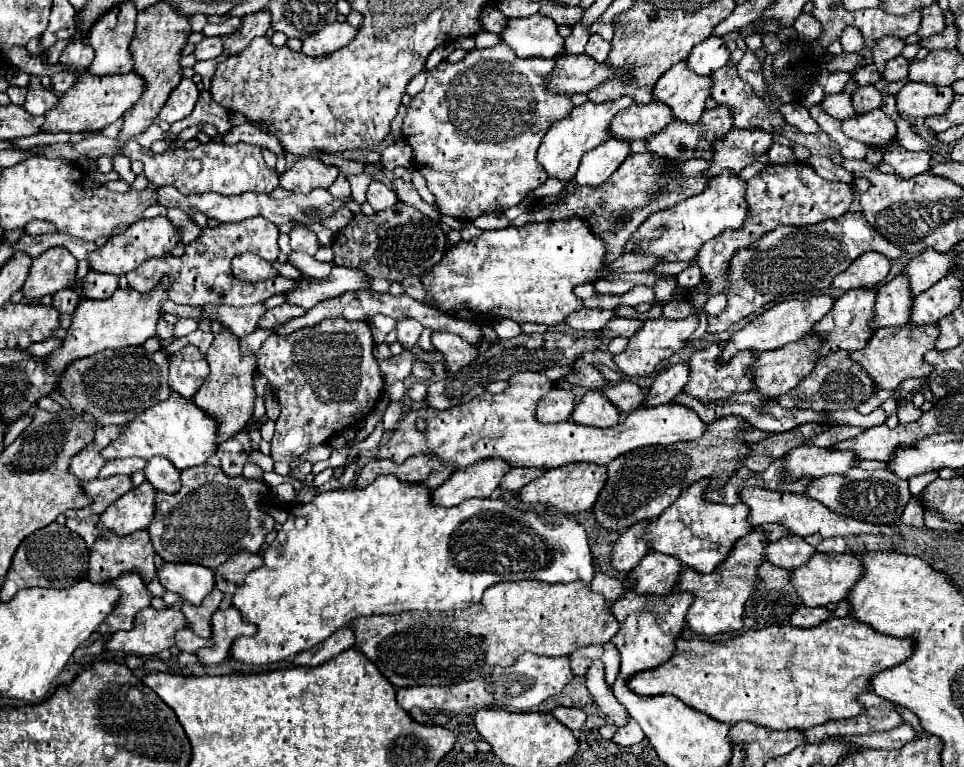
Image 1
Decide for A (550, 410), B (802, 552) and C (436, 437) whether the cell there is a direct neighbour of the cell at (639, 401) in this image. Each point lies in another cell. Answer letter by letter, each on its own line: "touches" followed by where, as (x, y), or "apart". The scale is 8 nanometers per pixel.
A: apart
B: apart
C: touches (637, 408)

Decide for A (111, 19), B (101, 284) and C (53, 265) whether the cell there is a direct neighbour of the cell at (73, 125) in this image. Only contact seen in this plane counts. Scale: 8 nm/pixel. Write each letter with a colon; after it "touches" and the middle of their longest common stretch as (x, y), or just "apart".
A: touches (109, 74)
B: apart
C: apart

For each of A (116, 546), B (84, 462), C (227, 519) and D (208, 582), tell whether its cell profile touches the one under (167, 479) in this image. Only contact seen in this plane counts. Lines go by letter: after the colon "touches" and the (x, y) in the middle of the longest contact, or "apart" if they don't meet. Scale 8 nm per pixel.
A: apart
B: apart
C: touches (176, 491)
D: apart

